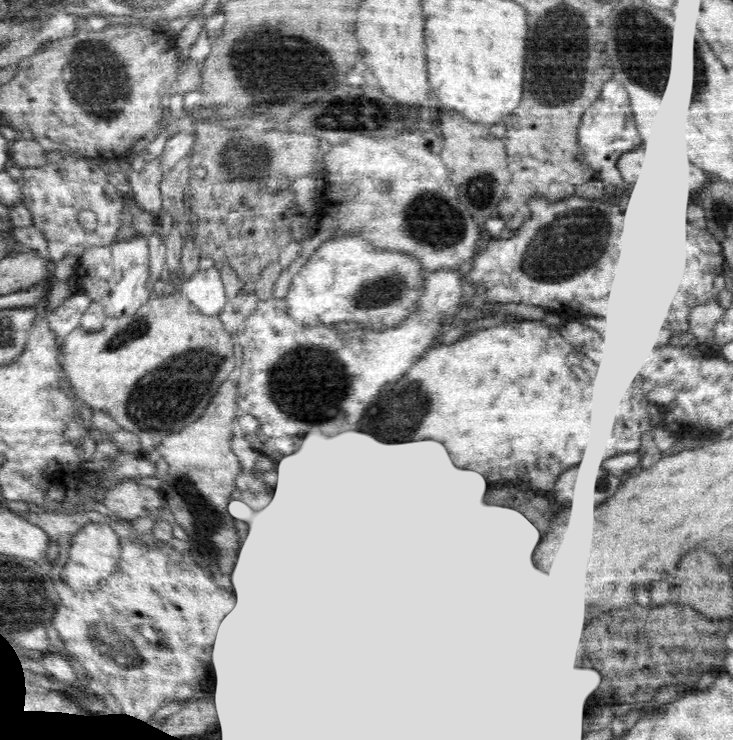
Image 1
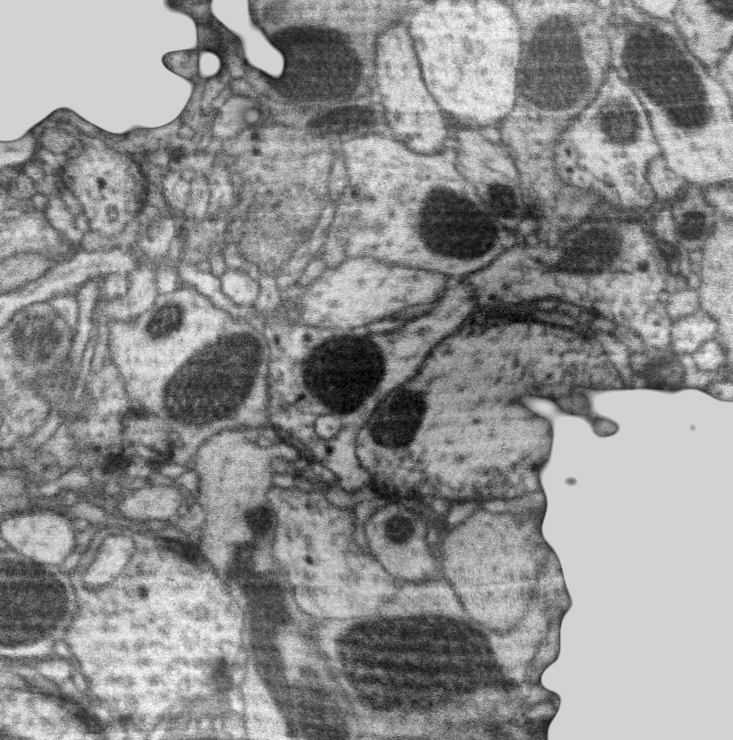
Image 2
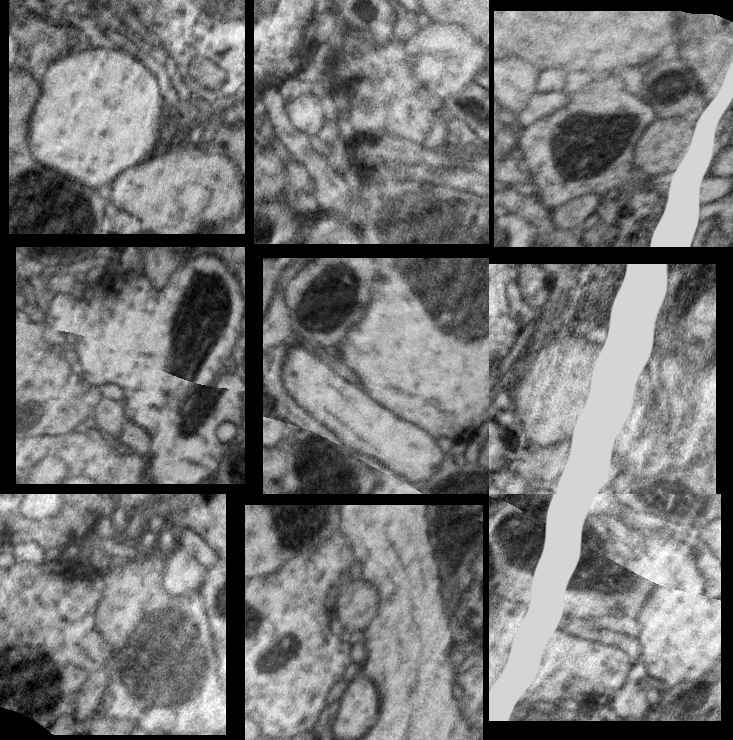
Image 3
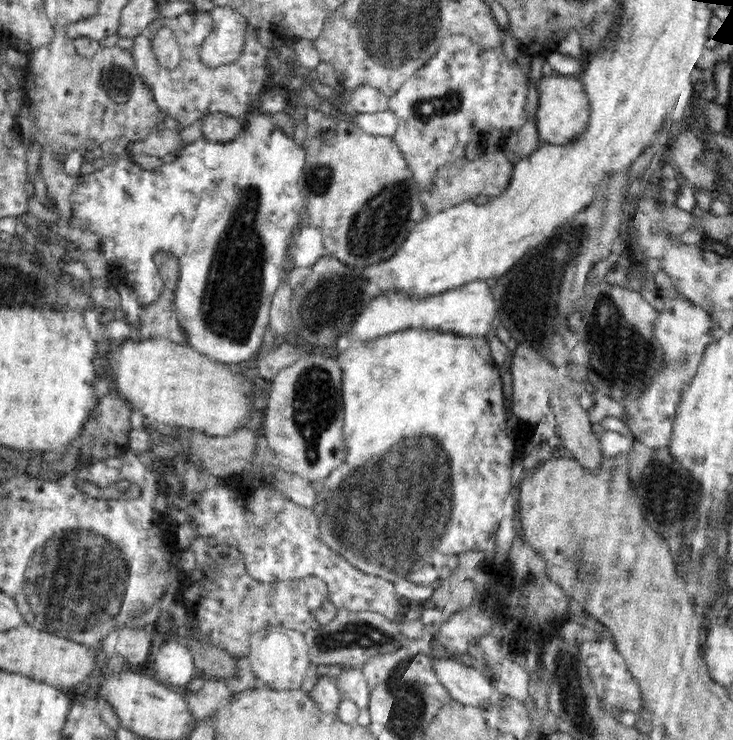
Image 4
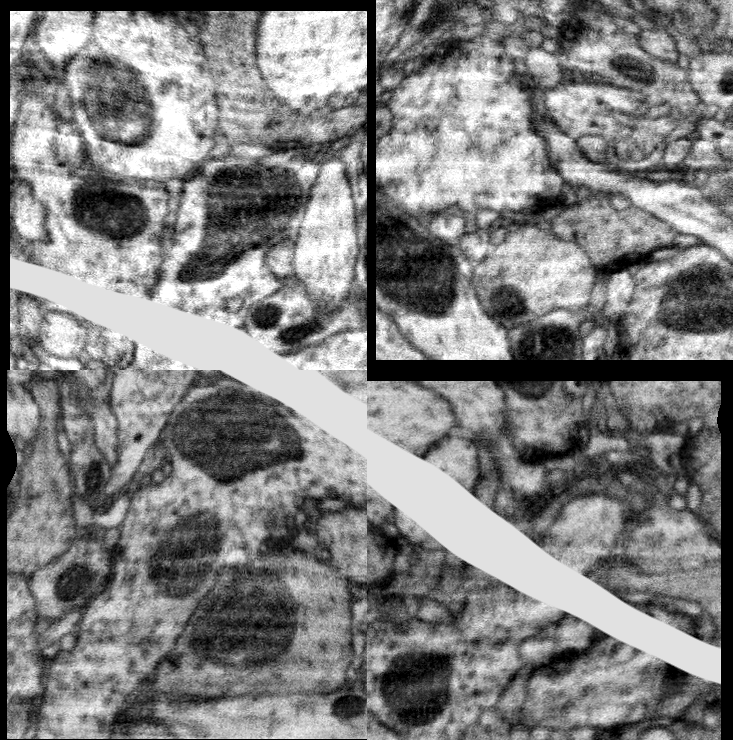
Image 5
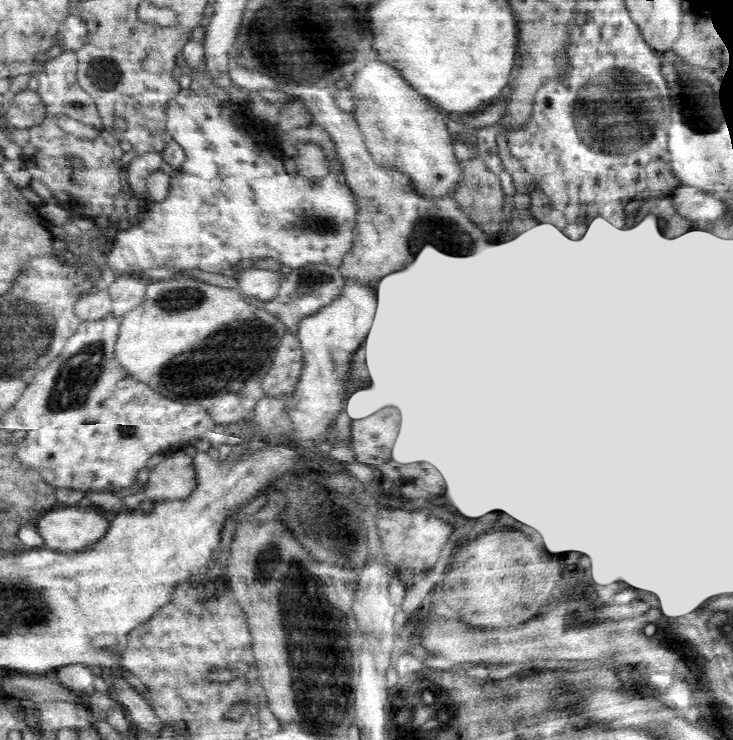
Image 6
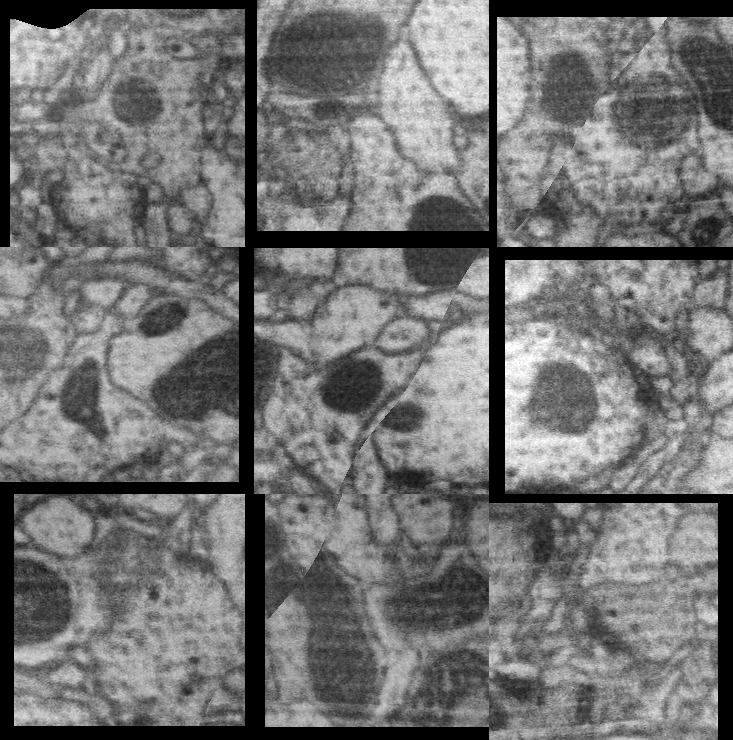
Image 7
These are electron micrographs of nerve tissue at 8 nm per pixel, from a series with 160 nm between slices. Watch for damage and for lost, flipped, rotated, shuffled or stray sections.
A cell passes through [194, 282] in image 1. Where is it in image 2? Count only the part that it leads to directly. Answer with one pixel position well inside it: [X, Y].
[242, 290]

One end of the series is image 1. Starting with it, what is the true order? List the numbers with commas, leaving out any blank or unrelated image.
1, 2, 7, 6, 3, 4, 5

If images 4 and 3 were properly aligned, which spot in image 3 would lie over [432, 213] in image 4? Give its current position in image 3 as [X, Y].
[332, 528]

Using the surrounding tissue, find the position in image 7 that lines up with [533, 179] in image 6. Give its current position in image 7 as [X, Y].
[561, 182]

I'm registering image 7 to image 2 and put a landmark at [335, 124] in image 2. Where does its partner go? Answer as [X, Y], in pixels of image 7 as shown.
[336, 122]

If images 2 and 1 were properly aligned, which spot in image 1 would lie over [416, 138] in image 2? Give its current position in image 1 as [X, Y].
[406, 129]

